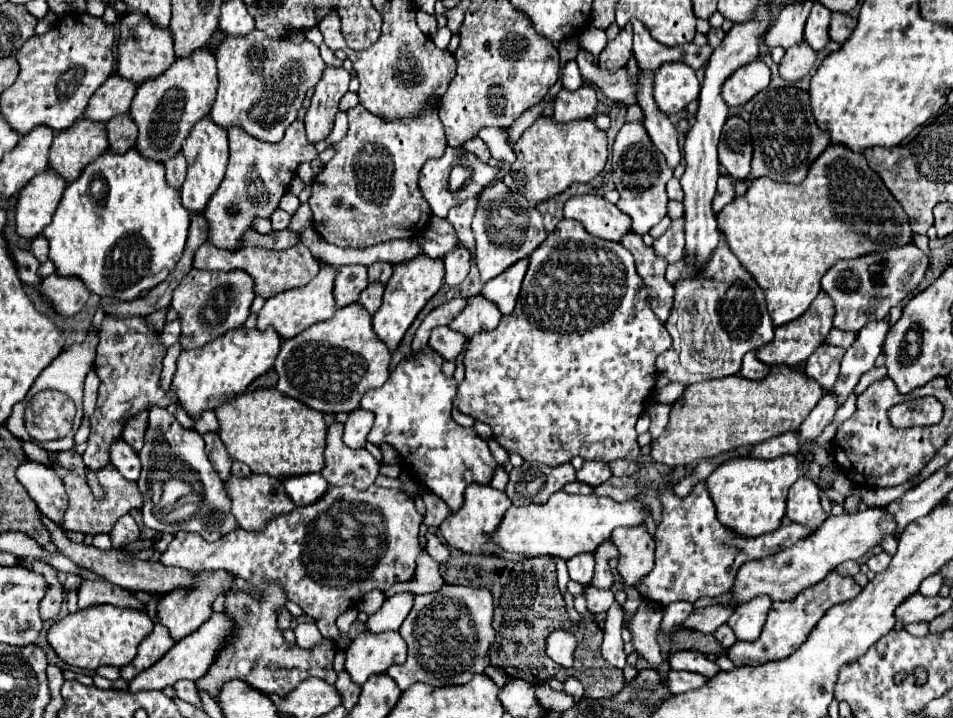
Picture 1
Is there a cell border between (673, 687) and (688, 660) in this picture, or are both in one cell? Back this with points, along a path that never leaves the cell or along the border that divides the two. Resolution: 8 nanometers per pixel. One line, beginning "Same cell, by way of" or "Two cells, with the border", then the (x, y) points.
Two cells, with the border (671, 668), (678, 671), (684, 670), (691, 671), (692, 673), (699, 673), (700, 675), (706, 676), (709, 680)

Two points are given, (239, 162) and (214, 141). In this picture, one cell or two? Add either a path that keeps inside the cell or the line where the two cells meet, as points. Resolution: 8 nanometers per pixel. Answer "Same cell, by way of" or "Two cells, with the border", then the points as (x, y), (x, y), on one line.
Two cells, with the border (203, 214), (212, 195), (218, 190), (222, 179), (224, 179), (229, 163), (229, 134), (227, 130)

